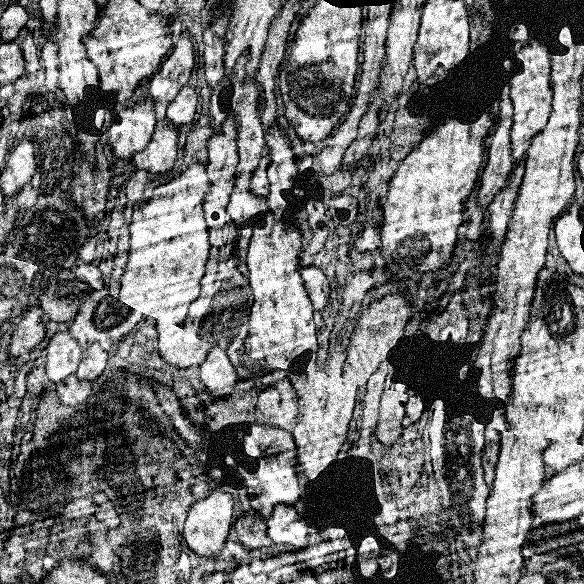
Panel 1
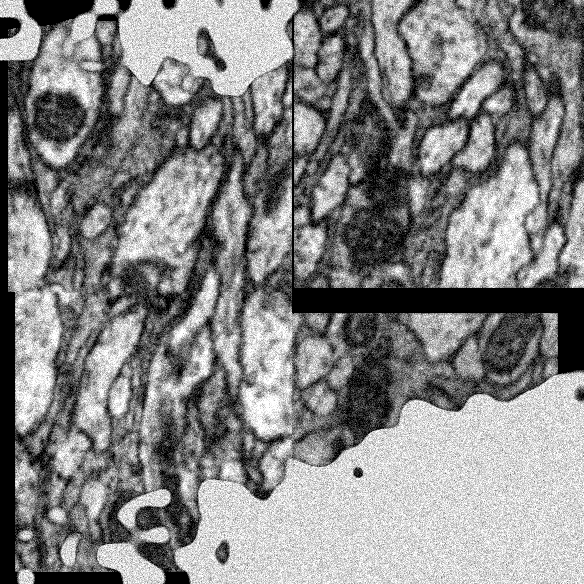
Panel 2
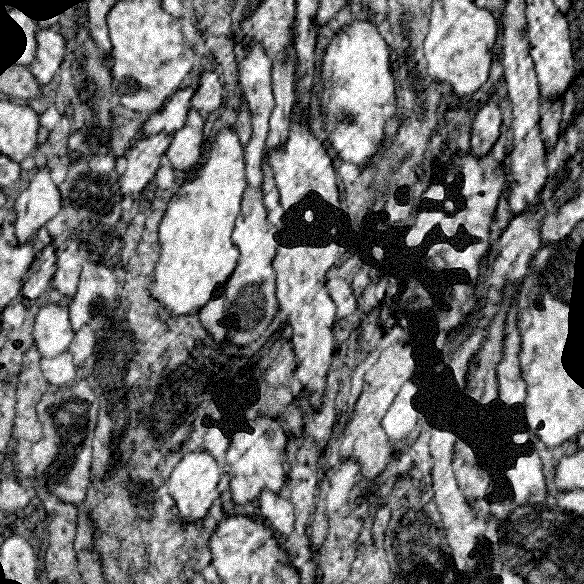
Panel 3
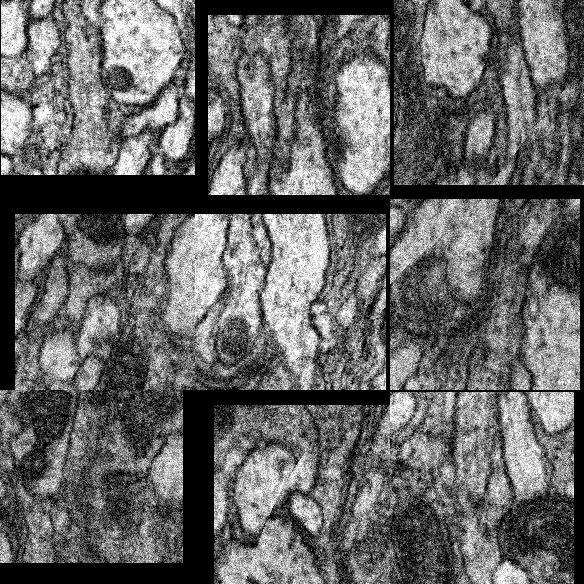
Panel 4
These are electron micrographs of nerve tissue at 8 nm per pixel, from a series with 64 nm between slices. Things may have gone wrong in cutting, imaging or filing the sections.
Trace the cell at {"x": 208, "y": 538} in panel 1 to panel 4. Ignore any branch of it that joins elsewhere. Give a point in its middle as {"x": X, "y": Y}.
{"x": 174, "y": 471}

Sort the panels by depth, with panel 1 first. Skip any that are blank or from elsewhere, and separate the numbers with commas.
1, 2, 3, 4

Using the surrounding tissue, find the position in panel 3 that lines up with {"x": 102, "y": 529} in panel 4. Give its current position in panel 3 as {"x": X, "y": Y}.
{"x": 124, "y": 537}

